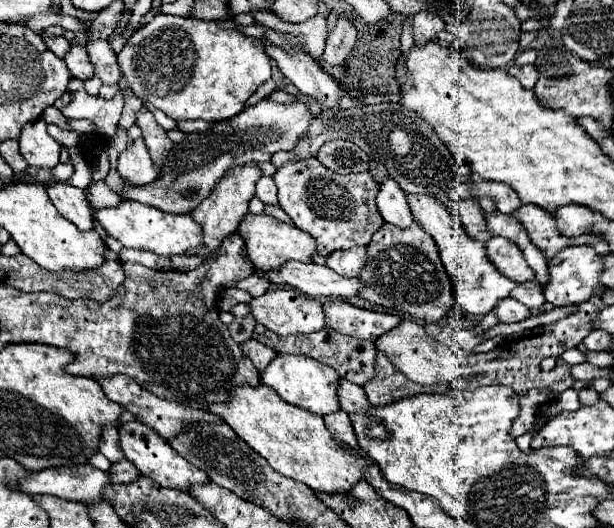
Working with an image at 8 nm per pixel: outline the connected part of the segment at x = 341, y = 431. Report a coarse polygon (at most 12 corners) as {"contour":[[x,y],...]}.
{"contour":[[343,409],[325,415],[329,429],[341,443],[357,447],[353,425]]}

